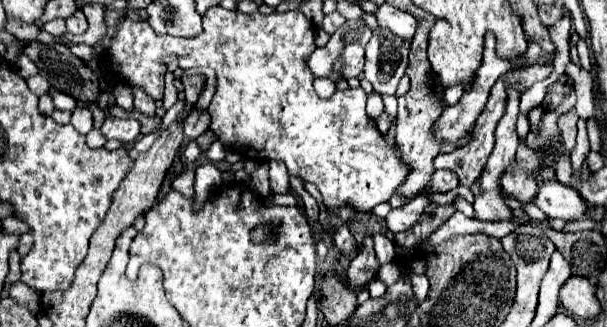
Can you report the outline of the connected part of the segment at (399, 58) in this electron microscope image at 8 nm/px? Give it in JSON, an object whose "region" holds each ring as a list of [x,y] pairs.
{"region":[[[385,28],[373,30],[365,48],[365,78],[379,94],[395,94],[397,84],[407,68],[411,40],[403,40]]]}

